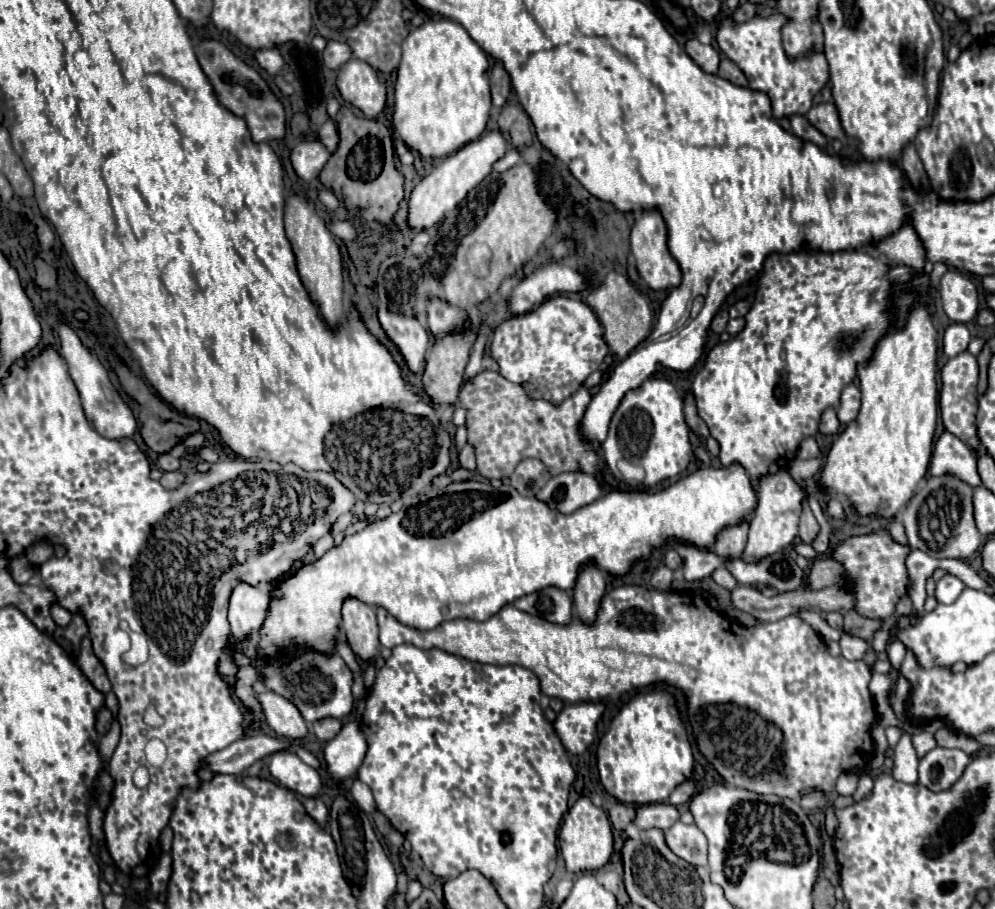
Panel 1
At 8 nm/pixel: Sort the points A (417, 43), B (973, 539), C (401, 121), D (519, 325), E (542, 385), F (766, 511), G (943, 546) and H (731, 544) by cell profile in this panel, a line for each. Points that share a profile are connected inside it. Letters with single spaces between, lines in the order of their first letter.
A C
B G
D E
F
H

